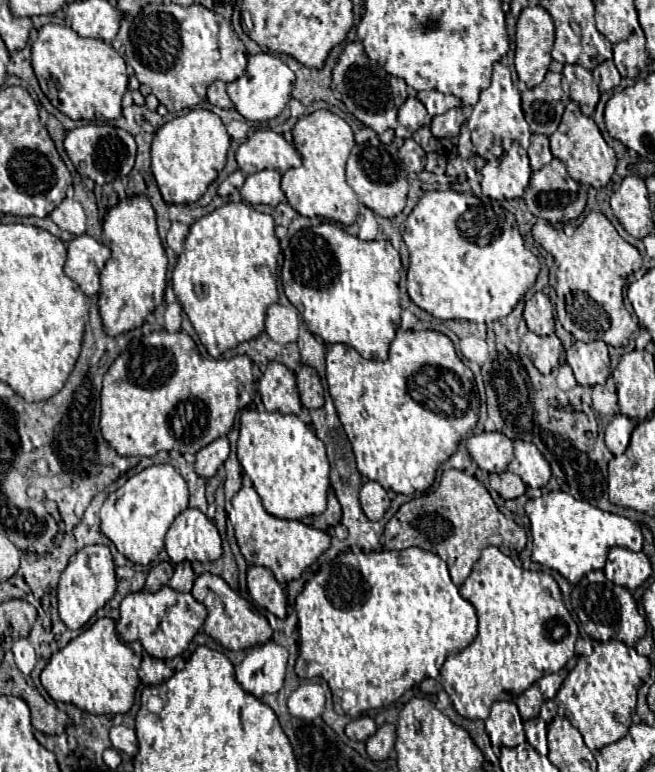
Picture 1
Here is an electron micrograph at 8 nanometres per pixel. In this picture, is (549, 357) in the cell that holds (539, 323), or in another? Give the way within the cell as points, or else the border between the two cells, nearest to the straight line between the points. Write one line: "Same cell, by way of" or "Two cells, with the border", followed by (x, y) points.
Two cells, with the border (529, 331), (532, 331), (533, 333), (542, 336), (552, 335), (555, 332)

